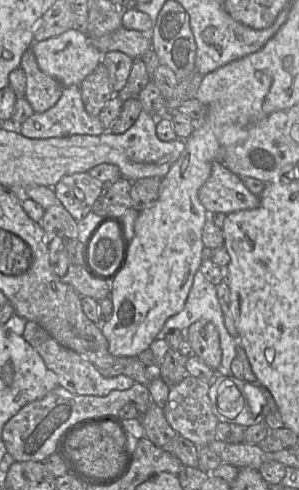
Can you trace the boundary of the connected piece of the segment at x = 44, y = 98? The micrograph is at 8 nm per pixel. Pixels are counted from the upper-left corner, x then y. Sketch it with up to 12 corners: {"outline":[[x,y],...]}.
{"outline":[[32,48],[20,67],[25,98],[34,113],[60,99],[64,87],[41,71]]}

